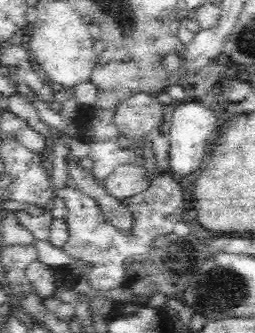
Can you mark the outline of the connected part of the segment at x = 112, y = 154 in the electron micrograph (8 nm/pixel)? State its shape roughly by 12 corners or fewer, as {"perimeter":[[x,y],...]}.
{"perimeter":[[90,144],[92,175],[101,184],[118,166],[137,162],[136,146]]}

